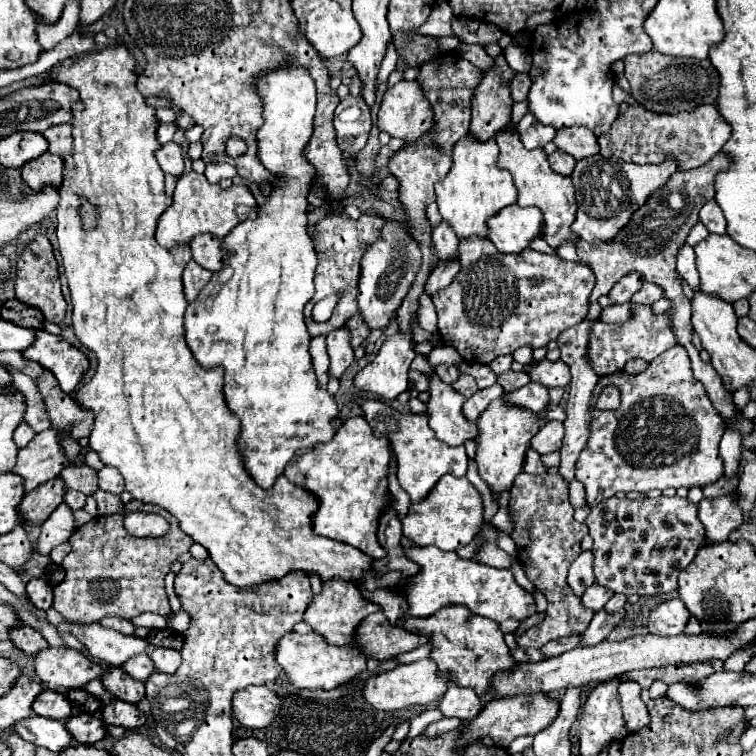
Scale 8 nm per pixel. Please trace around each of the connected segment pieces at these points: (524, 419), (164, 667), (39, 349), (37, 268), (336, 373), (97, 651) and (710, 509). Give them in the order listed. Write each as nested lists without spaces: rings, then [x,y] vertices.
[[[494,400],[484,414],[478,418],[478,438],[476,438],[476,464],[480,478],[490,486],[492,492],[502,494],[510,490],[518,472],[522,472],[524,456],[530,446],[530,438],[540,430],[542,422],[536,414],[526,410],[514,410],[514,406],[502,406],[502,400]]]
[[[154,648],[150,652],[150,658],[154,660],[156,670],[166,672],[166,674],[174,674],[174,670],[178,670],[182,658],[178,650],[170,650],[170,648]]]
[[[34,330],[36,338],[32,346],[22,350],[22,354],[28,360],[40,362],[44,368],[48,368],[60,382],[60,388],[66,394],[72,394],[72,390],[78,386],[84,370],[88,368],[88,358],[68,344],[62,336],[48,334],[46,330]]]
[[[38,234],[28,248],[22,252],[22,256],[18,258],[16,264],[16,280],[14,280],[14,288],[16,288],[16,300],[20,300],[26,306],[38,308],[46,320],[60,324],[66,316],[66,300],[60,292],[60,280],[58,280],[58,264],[52,252],[52,244],[48,242],[46,236]]]
[[[334,330],[334,334],[326,336],[326,350],[330,356],[330,376],[332,378],[342,378],[344,370],[352,364],[354,360],[354,350],[348,342],[348,330]]]
[[[60,624],[60,632],[74,634],[90,652],[90,656],[100,658],[108,664],[122,666],[126,660],[138,654],[148,654],[150,644],[144,638],[138,636],[126,636],[110,628],[102,628],[100,624],[84,624],[84,626],[72,626],[72,624]]]
[[[734,494],[720,498],[702,498],[698,504],[698,518],[706,528],[706,544],[722,544],[728,540],[730,532],[740,528],[742,514],[734,506]]]

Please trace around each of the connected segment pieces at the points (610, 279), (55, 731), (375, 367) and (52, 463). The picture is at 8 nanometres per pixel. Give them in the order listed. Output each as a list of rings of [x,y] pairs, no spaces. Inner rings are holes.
[[[718,152],[710,162],[694,168],[694,170],[680,170],[674,172],[670,176],[670,180],[664,184],[662,190],[654,192],[648,202],[644,206],[640,206],[634,216],[630,218],[630,222],[626,224],[626,230],[622,230],[622,234],[618,236],[618,242],[606,242],[604,246],[590,246],[588,242],[578,240],[576,242],[576,252],[580,262],[588,264],[596,276],[596,284],[594,290],[588,298],[588,304],[596,302],[600,296],[608,294],[610,288],[624,276],[630,272],[640,272],[644,276],[644,280],[654,282],[658,286],[664,288],[664,296],[672,300],[672,308],[670,314],[674,318],[674,334],[678,334],[678,344],[686,348],[690,362],[692,362],[692,372],[694,378],[700,380],[706,386],[706,392],[710,396],[710,400],[714,402],[714,408],[718,410],[718,406],[730,406],[730,394],[724,392],[722,388],[722,380],[718,376],[718,372],[712,368],[710,362],[704,362],[698,356],[696,346],[692,344],[692,322],[690,322],[690,300],[684,296],[680,280],[678,280],[678,272],[676,272],[676,252],[678,248],[686,242],[686,236],[690,232],[690,228],[698,222],[698,212],[704,206],[704,202],[712,200],[716,190],[714,190],[714,176],[720,170],[730,168],[730,156],[726,152]]]
[[[28,716],[12,724],[12,730],[20,734],[20,738],[32,742],[34,746],[44,746],[52,752],[60,752],[70,744],[76,744],[74,738],[64,728],[62,720],[42,718],[42,716]]]
[[[396,332],[382,344],[376,358],[354,376],[354,386],[376,394],[380,400],[394,400],[408,390],[408,370],[414,356],[410,338]]]
[[[54,430],[36,434],[26,448],[18,450],[18,460],[12,472],[24,480],[24,492],[56,478],[56,474],[68,466],[68,460],[58,460],[58,452],[62,454],[62,448]]]

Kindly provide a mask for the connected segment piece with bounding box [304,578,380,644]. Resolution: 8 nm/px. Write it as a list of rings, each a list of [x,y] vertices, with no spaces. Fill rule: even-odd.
[[[334,578],[334,580],[322,582],[322,592],[312,596],[312,600],[304,612],[304,622],[310,624],[312,630],[316,634],[324,636],[326,642],[330,642],[330,644],[352,644],[352,636],[354,636],[358,622],[362,622],[368,614],[378,612],[378,610],[380,610],[380,606],[364,600],[352,582]]]

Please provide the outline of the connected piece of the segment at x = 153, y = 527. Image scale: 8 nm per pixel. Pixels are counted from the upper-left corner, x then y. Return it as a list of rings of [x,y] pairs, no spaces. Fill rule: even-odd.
[[[130,512],[124,514],[124,528],[132,536],[152,536],[158,538],[168,532],[170,524],[156,516],[156,514],[144,514],[144,512]]]

